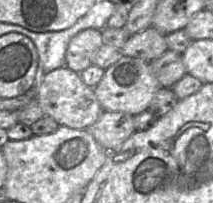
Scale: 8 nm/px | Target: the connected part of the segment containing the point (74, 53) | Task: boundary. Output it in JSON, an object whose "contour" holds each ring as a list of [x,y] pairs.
{"contour":[[[89,28],[79,32],[67,46],[65,66],[80,74],[92,65],[93,58],[102,45],[100,30]]]}

